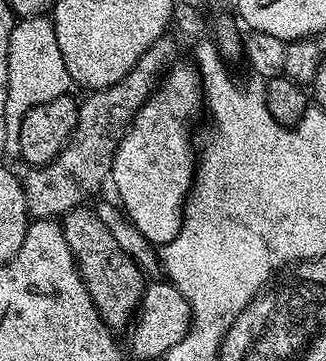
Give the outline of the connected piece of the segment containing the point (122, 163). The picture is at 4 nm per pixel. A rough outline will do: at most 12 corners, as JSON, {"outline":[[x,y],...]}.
{"outline":[[177,61],[128,125],[111,185],[156,248],[182,228],[204,87]]}

